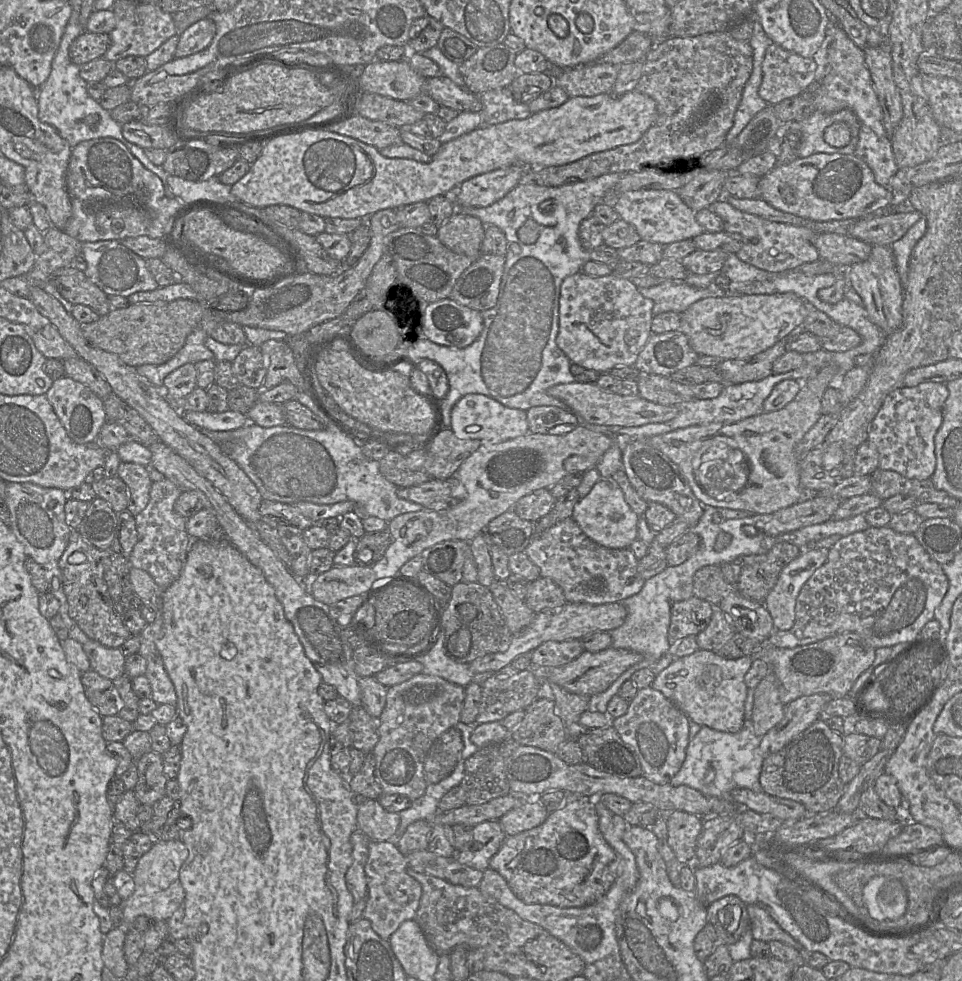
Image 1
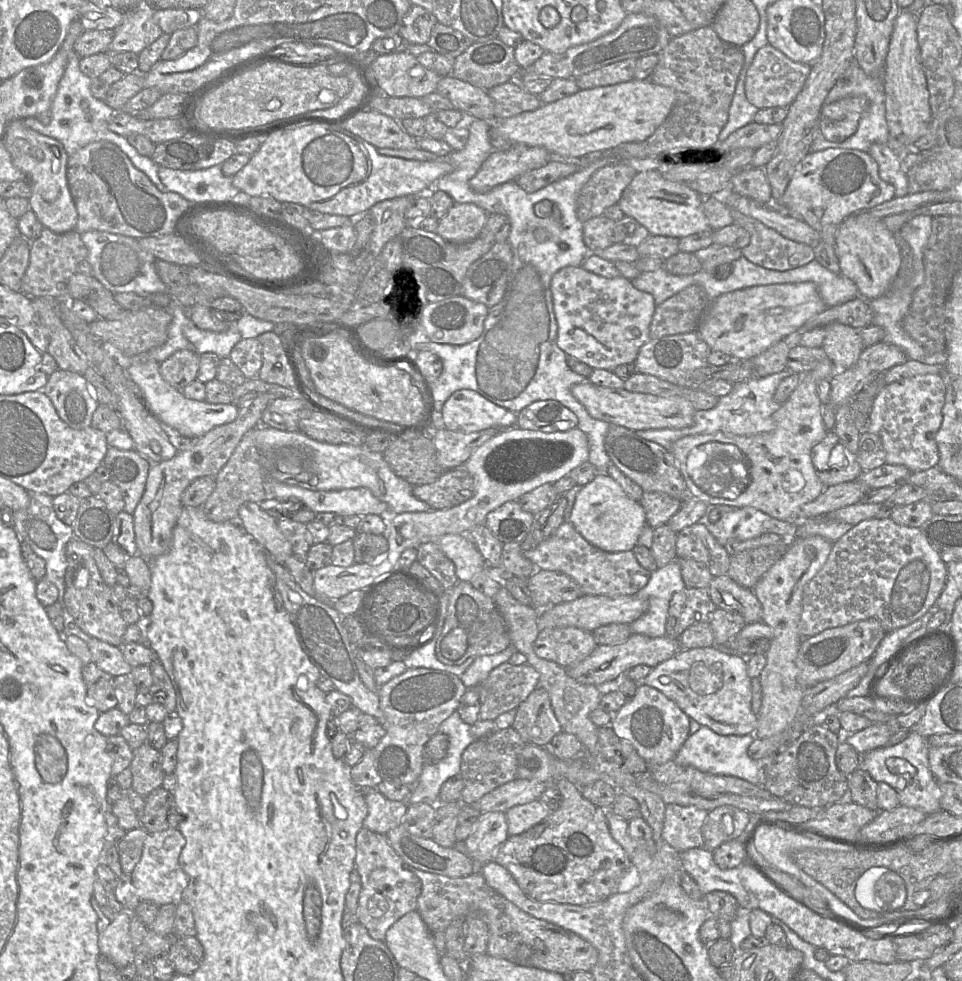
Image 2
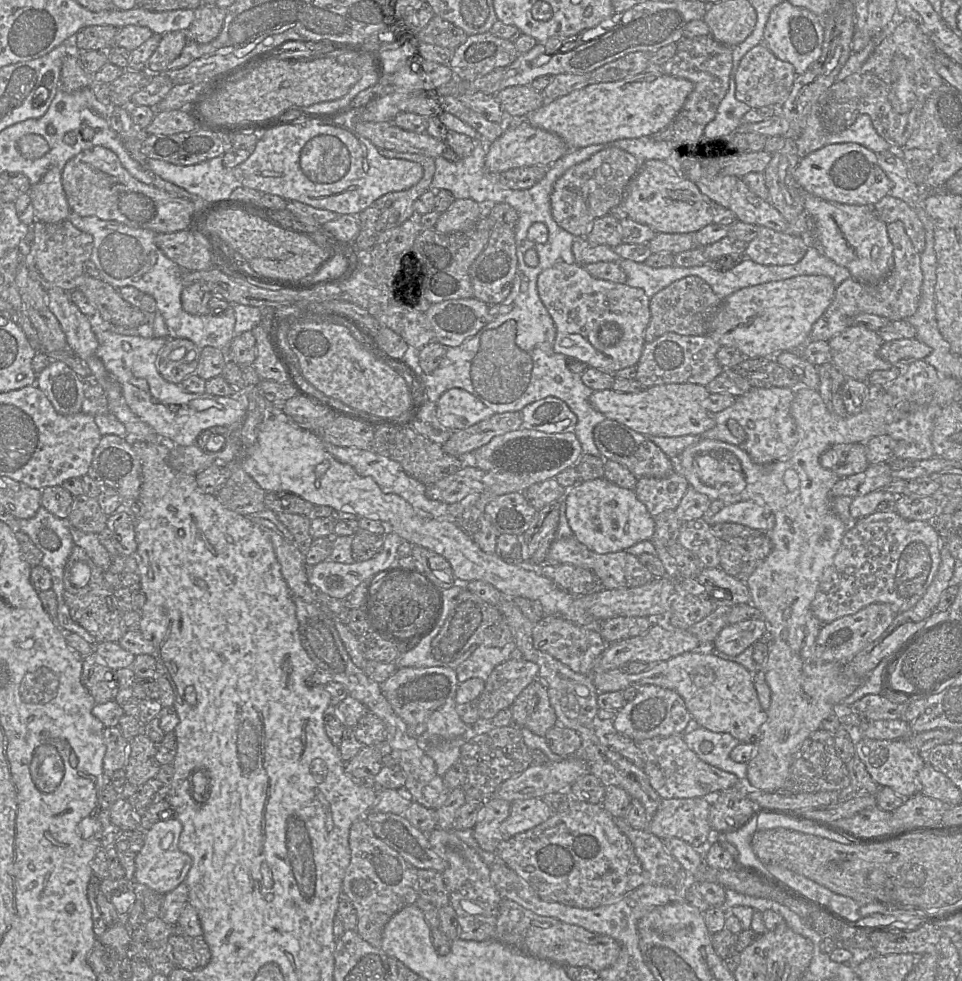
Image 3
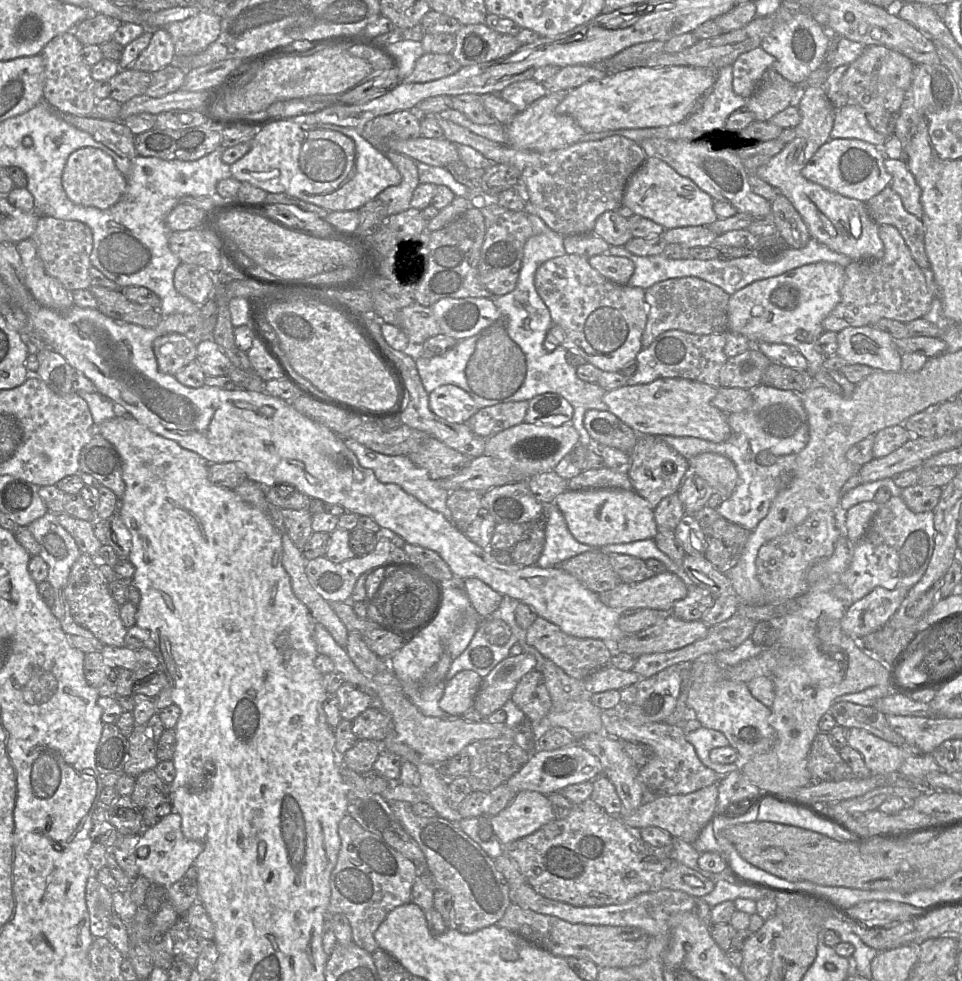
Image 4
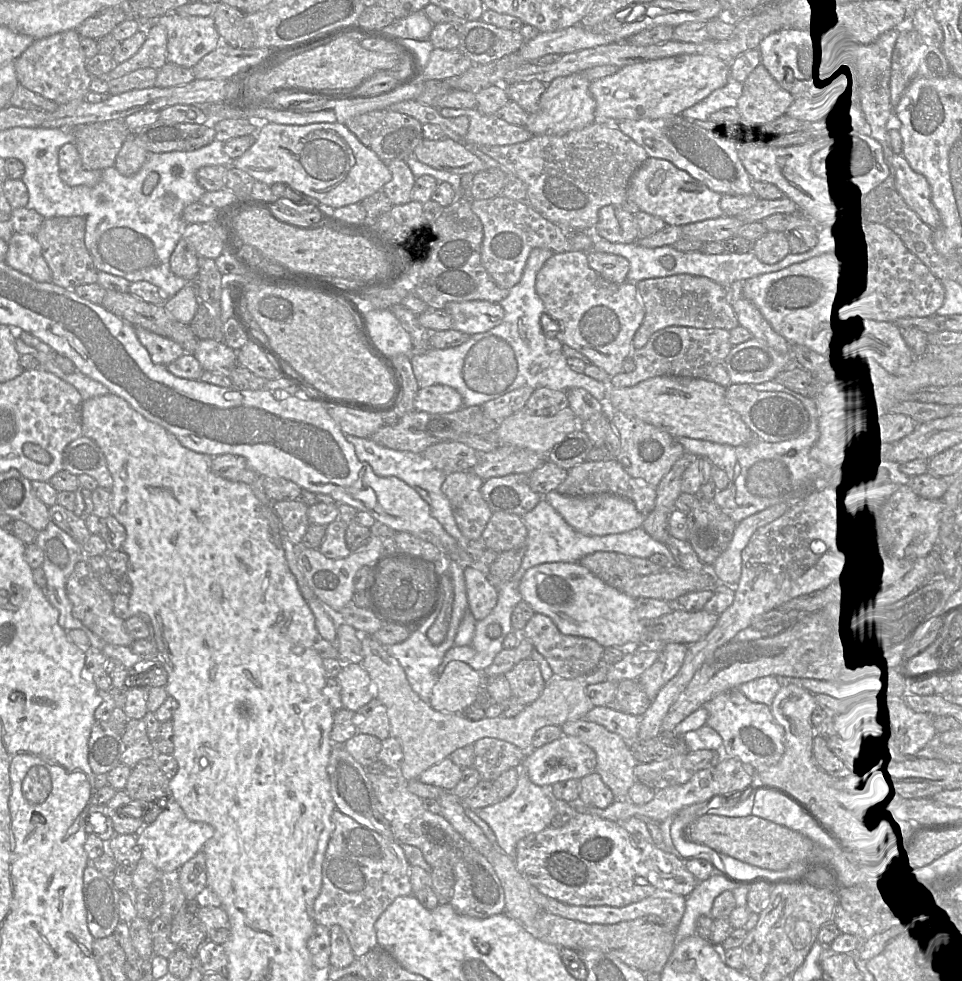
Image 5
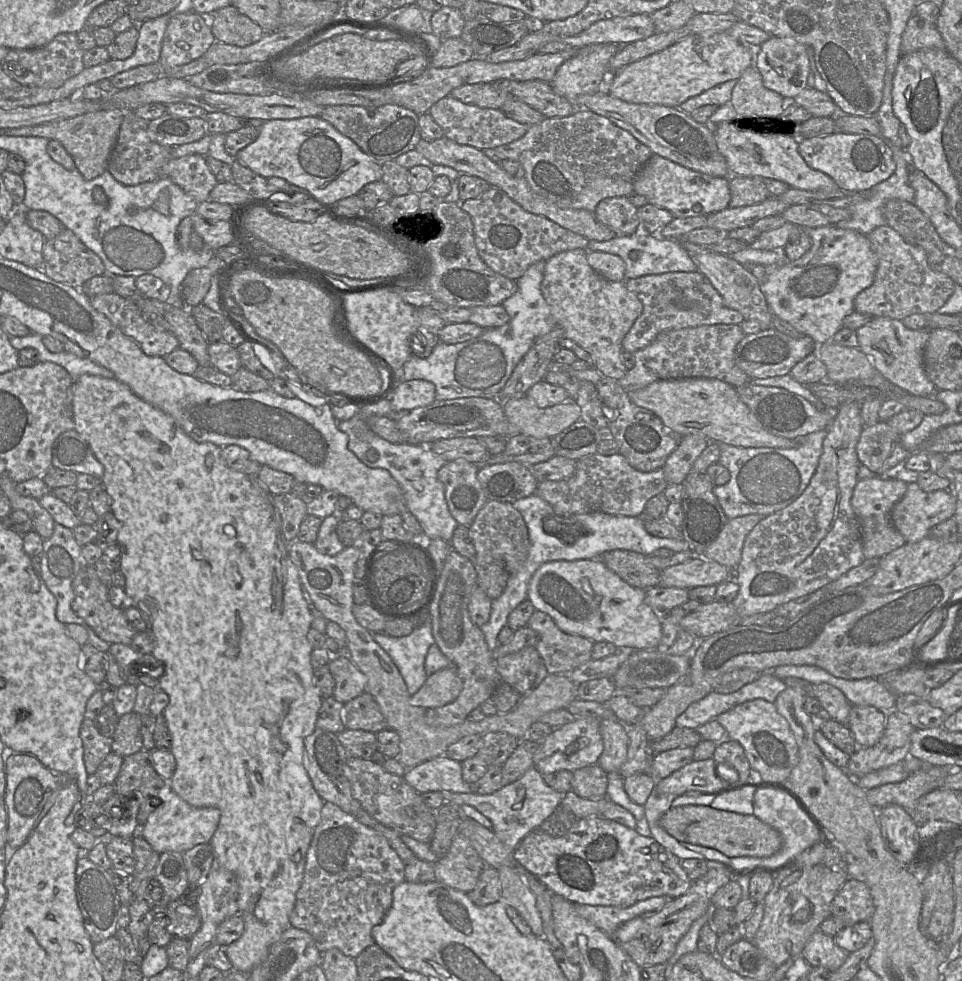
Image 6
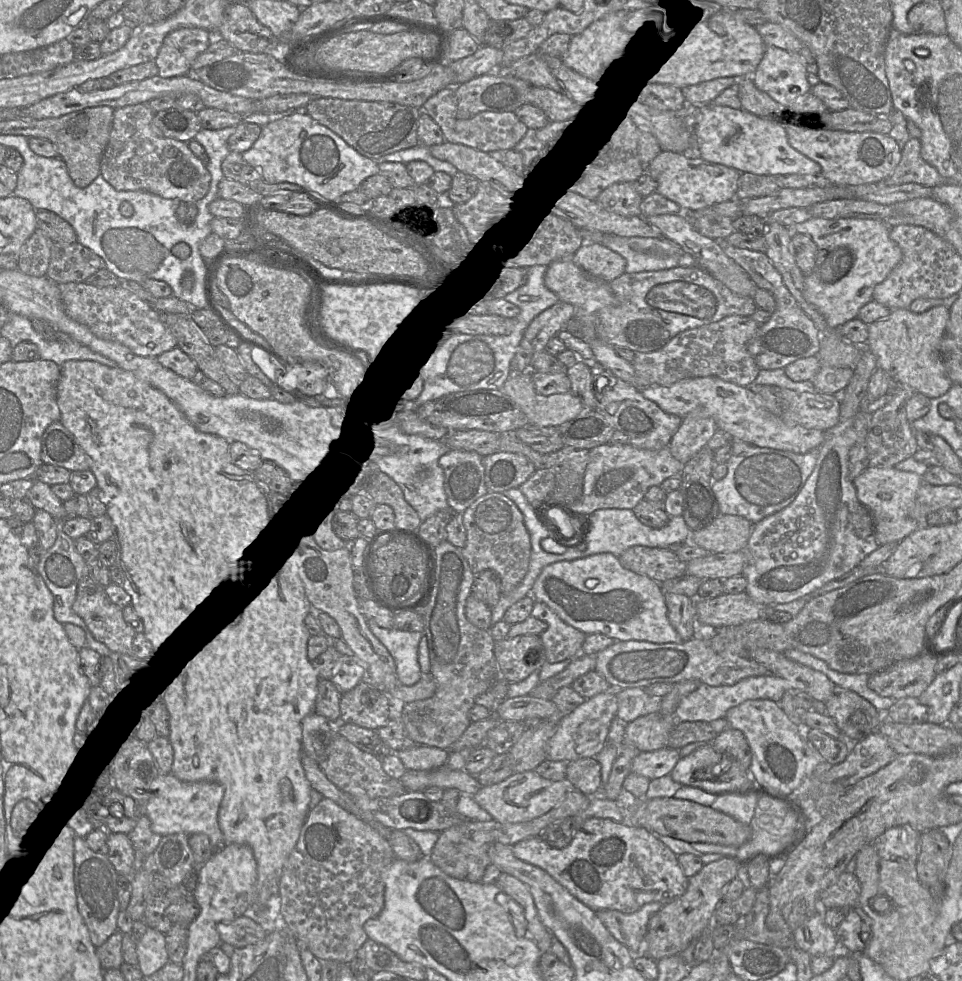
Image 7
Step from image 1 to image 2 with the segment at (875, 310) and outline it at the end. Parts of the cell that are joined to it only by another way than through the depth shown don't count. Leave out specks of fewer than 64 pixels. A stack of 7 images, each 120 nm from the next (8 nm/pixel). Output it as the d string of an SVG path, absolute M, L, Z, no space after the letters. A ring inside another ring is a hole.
M868 211L853 214L839 224L835 253L840 272L855 283L860 296L867 301L887 294L901 265L901 252L894 234L886 228L882 219L873 217Z

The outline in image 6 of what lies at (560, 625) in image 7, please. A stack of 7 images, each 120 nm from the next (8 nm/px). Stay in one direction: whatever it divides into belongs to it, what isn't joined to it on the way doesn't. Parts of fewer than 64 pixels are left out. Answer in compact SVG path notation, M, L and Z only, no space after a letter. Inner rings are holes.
M534 610L527 626L538 633L535 648L549 674L568 675L592 659L594 642L562 631L547 613Z

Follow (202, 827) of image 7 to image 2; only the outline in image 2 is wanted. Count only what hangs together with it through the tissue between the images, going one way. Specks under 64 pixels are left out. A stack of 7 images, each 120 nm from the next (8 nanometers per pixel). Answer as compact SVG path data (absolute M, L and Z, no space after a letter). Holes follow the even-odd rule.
M178 828L149 833L144 841L139 862L130 875L140 900L148 900L158 906L178 904L188 885L188 876L179 864L179 857L186 840Z

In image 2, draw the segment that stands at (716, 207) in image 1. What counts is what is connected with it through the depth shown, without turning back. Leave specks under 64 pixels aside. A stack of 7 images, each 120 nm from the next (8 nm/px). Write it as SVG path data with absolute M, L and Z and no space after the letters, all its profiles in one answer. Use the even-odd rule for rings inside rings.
M730 208L733 223L750 234L750 243L742 251L751 263L763 268L787 271L804 266L815 259L813 248L785 238L759 220Z

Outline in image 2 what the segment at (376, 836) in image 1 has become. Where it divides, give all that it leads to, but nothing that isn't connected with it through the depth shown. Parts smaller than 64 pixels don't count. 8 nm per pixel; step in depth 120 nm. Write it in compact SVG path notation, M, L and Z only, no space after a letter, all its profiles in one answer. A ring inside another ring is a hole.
M364 790L367 815L363 826L373 832L386 835L401 825L402 817L408 810L408 803L392 801L375 790Z

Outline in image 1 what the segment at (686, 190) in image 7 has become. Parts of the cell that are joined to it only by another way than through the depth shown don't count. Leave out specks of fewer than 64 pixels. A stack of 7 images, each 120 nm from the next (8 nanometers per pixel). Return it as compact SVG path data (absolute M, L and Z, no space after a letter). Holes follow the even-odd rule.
M635 190L620 194L615 210L620 218L631 224L642 240L667 246L693 239L705 230L697 222L695 212L689 208L675 190Z

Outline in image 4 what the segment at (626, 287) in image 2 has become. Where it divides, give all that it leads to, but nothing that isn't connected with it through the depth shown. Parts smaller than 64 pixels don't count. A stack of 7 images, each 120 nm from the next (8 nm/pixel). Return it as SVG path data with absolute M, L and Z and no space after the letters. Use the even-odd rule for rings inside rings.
M568 253L541 264L535 272L534 285L549 309L553 325L562 331L561 335L552 337L550 342L546 337L544 347L548 351L561 345L567 351L582 356L601 371L608 372L620 372L629 362L636 361L637 354L643 349L641 339L648 316L643 288L611 282L593 269L586 257Z

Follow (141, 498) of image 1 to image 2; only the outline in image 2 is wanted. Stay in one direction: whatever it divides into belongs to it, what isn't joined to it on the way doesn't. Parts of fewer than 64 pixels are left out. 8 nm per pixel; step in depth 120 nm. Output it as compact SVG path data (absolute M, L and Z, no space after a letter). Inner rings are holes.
M110 446L103 459L103 464L109 473L109 480L116 484L121 490L124 500L123 511L132 515L143 496L149 469L155 464L149 463L135 449L120 450Z

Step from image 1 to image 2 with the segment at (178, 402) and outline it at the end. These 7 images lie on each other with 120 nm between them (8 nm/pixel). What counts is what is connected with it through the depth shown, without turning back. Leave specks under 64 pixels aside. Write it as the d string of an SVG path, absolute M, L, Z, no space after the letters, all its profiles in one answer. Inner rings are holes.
M179 350L159 364L160 374L173 388L183 388L197 378L200 355L193 350Z

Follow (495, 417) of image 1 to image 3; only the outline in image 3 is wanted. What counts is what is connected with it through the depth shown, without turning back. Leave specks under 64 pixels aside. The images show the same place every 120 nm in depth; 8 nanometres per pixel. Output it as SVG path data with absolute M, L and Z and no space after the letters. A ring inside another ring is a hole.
M460 388L444 392L435 406L440 423L453 431L469 428L495 413L471 393Z

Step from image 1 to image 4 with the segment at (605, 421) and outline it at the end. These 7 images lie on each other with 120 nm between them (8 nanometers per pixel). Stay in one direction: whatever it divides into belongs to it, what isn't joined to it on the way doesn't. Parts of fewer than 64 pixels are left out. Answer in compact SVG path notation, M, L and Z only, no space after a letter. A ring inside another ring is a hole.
M659 378L648 384L625 385L606 391L602 400L609 411L638 435L695 437L719 443L731 433L727 415L717 409L713 399L718 388L683 378Z

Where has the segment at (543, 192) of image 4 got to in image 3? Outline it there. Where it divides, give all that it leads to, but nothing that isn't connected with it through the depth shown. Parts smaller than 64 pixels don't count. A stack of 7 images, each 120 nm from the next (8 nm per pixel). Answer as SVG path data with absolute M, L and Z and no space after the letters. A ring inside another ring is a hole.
M617 147L605 148L588 160L569 168L554 184L551 210L554 220L575 238L585 238L594 220L607 215L618 205L624 192L641 167L632 154Z

